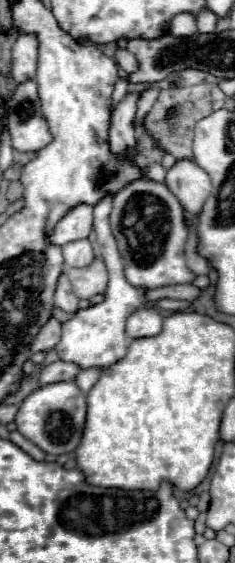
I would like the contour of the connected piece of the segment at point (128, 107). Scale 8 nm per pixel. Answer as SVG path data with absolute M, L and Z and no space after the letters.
M126 95L116 111L112 113L112 127L110 127L110 151L114 155L124 155L134 149L136 137L134 137L134 127L132 119L136 113L136 99L138 95Z

